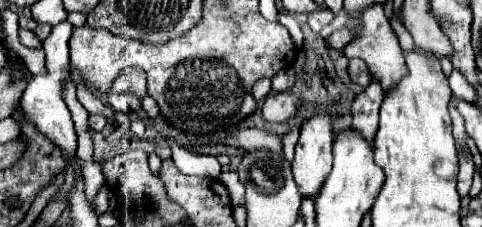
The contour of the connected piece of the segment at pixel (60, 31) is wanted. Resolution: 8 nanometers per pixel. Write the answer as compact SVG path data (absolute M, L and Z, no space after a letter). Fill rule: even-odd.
M68 21L56 25L50 35L44 39L42 47L46 51L46 73L44 75L34 75L28 81L28 87L20 99L22 109L24 109L24 117L30 123L36 123L38 131L48 135L48 139L52 139L62 151L66 151L70 157L76 155L76 129L70 117L70 111L64 103L64 83L70 81L70 57L68 57L68 39L72 33L72 25Z

